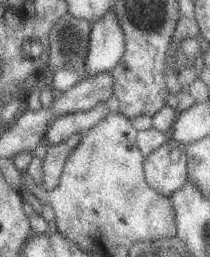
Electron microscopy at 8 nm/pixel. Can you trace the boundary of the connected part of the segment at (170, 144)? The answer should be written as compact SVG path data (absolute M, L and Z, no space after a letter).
M168 137L165 143L143 157L142 170L146 185L168 198L187 181L184 147Z

